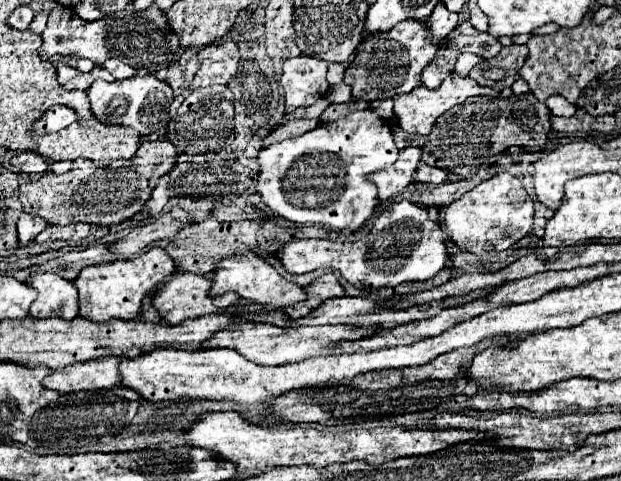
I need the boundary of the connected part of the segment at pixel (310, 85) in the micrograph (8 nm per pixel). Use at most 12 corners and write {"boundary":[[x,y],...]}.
{"boundary":[[296,56],[282,66],[286,112],[326,96],[328,62]]}

